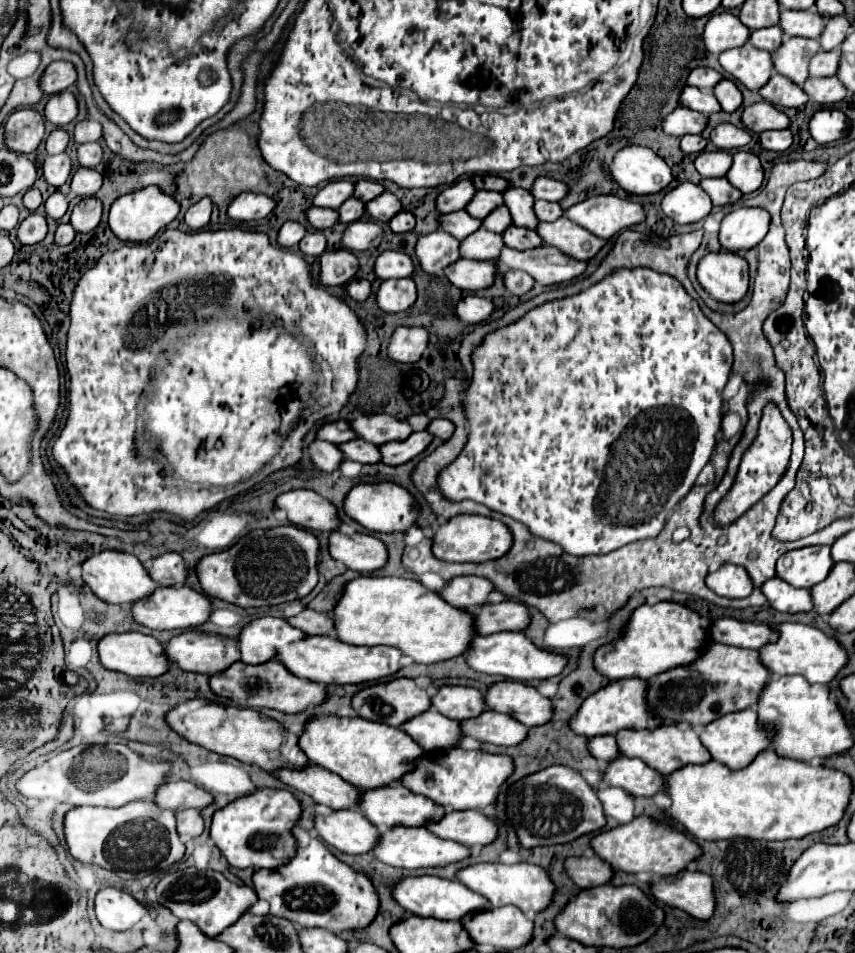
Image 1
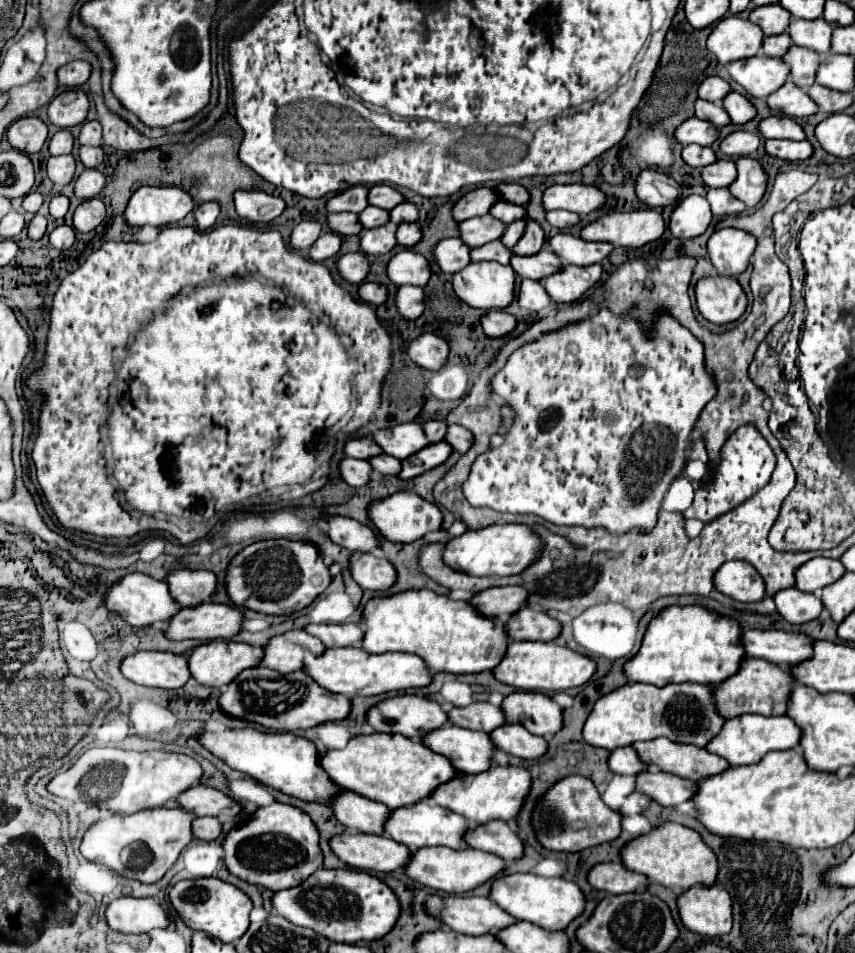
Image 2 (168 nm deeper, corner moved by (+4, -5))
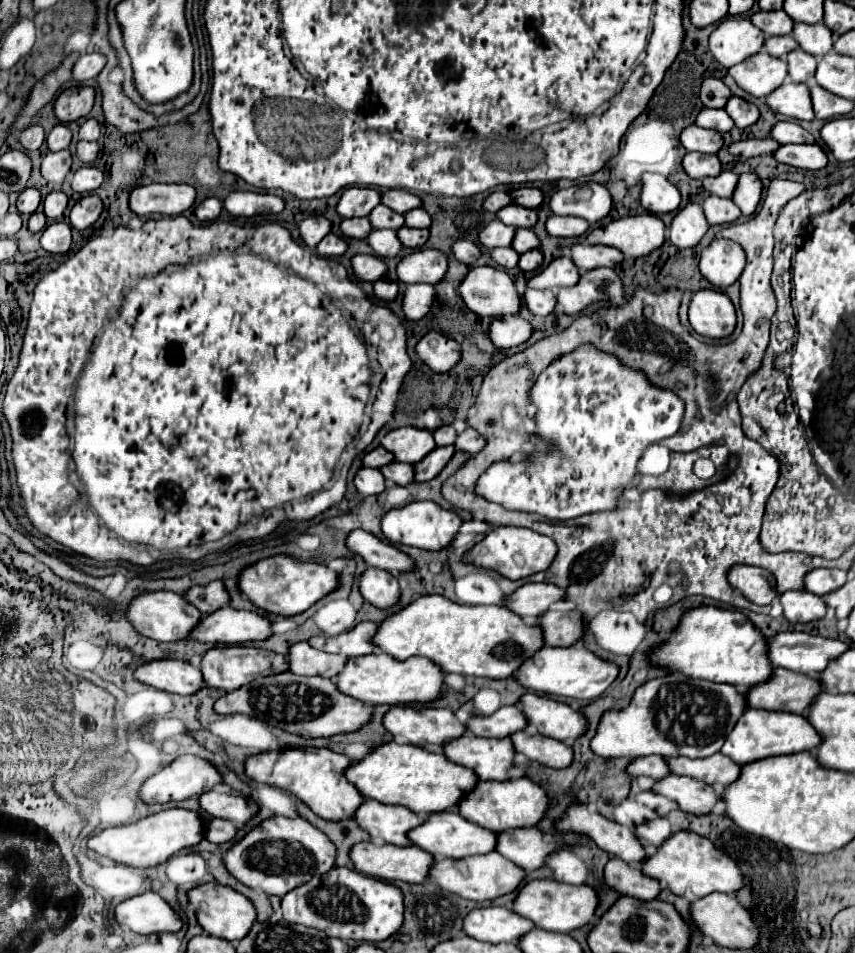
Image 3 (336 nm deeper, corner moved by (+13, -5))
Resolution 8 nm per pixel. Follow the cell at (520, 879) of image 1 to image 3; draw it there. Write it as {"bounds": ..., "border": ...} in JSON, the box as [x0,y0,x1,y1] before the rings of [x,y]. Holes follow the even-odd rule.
{"bounds":[511,879,597,933],"border":[[[533,879],[525,883],[511,903],[511,911],[525,919],[531,919],[535,927],[559,933],[583,927],[593,917],[595,907],[597,907],[597,893],[589,885],[569,885],[553,879]]]}

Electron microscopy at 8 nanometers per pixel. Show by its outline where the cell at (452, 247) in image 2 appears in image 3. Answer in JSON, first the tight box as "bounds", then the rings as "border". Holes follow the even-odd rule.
{"bounds":[451,241,479,263],"border":[[[455,241],[451,245],[451,253],[457,261],[461,263],[475,263],[475,259],[479,257],[479,247],[473,241]]]}

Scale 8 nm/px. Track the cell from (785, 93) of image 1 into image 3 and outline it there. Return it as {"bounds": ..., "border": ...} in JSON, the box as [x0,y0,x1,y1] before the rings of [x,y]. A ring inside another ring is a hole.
{"bounds":[765,83,815,121],"border":[[[783,83],[773,93],[767,95],[765,103],[769,105],[771,111],[781,113],[785,117],[803,121],[811,121],[815,117],[811,107],[809,87],[805,83]]]}

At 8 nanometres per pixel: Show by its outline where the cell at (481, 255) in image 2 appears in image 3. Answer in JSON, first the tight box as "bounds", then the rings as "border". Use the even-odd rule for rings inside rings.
{"bounds":[489,247,519,269],"border":[[[495,247],[489,251],[489,257],[493,259],[493,263],[505,267],[505,269],[511,269],[517,265],[519,261],[519,253],[517,251],[511,251],[511,247]]]}

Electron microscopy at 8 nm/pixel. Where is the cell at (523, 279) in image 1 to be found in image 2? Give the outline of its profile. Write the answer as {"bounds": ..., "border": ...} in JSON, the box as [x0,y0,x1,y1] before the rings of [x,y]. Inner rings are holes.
{"bounds":[518,279,550,311],"border":[[[524,279],[520,285],[520,295],[518,295],[518,303],[522,309],[528,311],[540,311],[544,307],[550,305],[550,297],[546,295],[544,287],[538,281],[532,279]]]}

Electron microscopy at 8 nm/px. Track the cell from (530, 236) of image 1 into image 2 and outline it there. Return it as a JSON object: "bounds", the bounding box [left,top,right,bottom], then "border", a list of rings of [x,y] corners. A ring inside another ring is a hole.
{"bounds":[510,249,564,281],"border":[[[542,249],[540,253],[536,253],[532,257],[512,255],[510,265],[518,275],[522,275],[526,279],[534,279],[534,281],[544,281],[548,275],[554,275],[556,271],[560,271],[560,267],[564,267],[562,259],[548,249]]]}

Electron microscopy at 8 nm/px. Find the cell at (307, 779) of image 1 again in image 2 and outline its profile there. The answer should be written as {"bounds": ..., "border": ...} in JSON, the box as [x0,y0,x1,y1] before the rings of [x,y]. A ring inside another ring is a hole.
{"bounds":[332,791,390,835],"border":[[[342,791],[334,801],[332,809],[336,819],[352,833],[382,835],[384,825],[390,819],[390,809],[382,803],[372,803],[358,793]]]}

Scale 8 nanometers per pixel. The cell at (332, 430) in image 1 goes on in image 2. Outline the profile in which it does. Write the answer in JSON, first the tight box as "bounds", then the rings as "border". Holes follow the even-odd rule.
{"bounds":[344,437,384,459],"border":[[[364,437],[364,439],[348,439],[344,451],[346,451],[348,457],[354,457],[354,459],[372,459],[372,457],[384,453],[380,449],[380,445],[376,445],[370,437]]]}

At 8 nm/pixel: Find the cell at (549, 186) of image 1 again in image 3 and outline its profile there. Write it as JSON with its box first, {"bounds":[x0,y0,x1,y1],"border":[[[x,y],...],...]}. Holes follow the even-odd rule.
{"bounds":[549,183,611,223],"border":[[[581,183],[569,189],[559,189],[549,199],[551,213],[573,215],[589,223],[603,219],[611,209],[611,195],[605,185]]]}

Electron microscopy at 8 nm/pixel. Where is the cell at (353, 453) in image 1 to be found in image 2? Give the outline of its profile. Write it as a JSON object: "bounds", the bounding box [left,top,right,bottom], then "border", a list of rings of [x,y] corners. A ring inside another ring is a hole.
{"bounds":[370,453,400,475],"border":[[[386,453],[370,459],[370,465],[374,467],[374,471],[380,471],[384,475],[398,475],[400,473],[400,461],[396,457],[386,455]]]}

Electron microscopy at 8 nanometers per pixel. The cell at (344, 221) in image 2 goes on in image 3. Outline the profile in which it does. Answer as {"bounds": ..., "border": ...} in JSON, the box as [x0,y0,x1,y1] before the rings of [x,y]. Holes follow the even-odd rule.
{"bounds":[339,217,371,239],"border":[[[361,217],[361,219],[343,219],[339,229],[341,229],[341,233],[345,237],[355,237],[355,239],[365,239],[365,235],[371,233],[371,225],[369,225],[367,217]]]}

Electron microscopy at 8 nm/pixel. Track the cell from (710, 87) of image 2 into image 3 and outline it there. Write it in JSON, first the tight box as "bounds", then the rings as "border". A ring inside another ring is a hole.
{"bounds":[699,77,731,109],"border":[[[707,77],[701,85],[701,93],[699,93],[699,99],[703,101],[705,107],[713,107],[713,109],[721,109],[725,107],[727,99],[731,97],[731,91],[729,87],[717,79],[717,77]]]}

